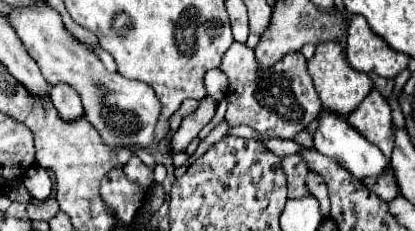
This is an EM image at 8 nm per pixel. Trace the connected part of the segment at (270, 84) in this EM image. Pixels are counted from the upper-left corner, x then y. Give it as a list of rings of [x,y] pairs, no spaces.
[[[233,43],[219,69],[229,77],[229,125],[249,125],[265,137],[293,139],[321,113],[321,101],[307,73],[307,59],[295,51],[287,53],[271,69],[257,69],[253,51],[243,43]]]

